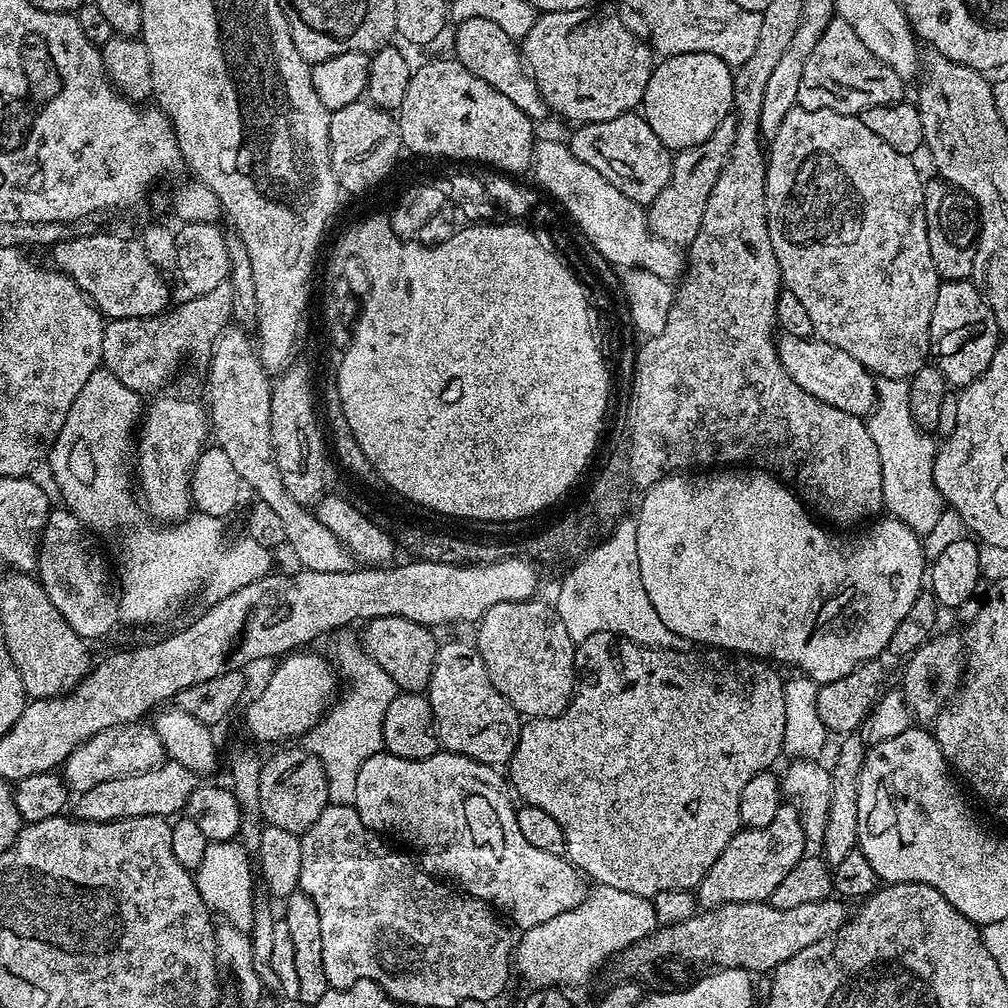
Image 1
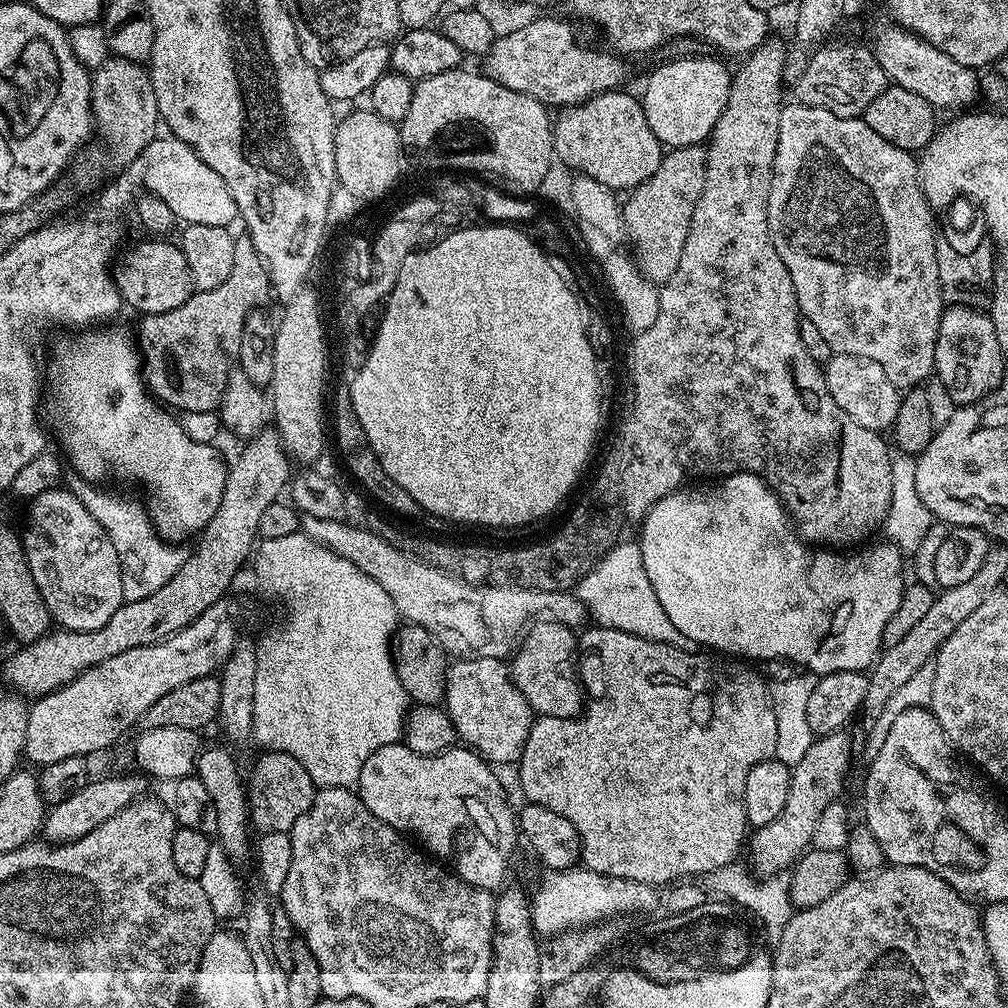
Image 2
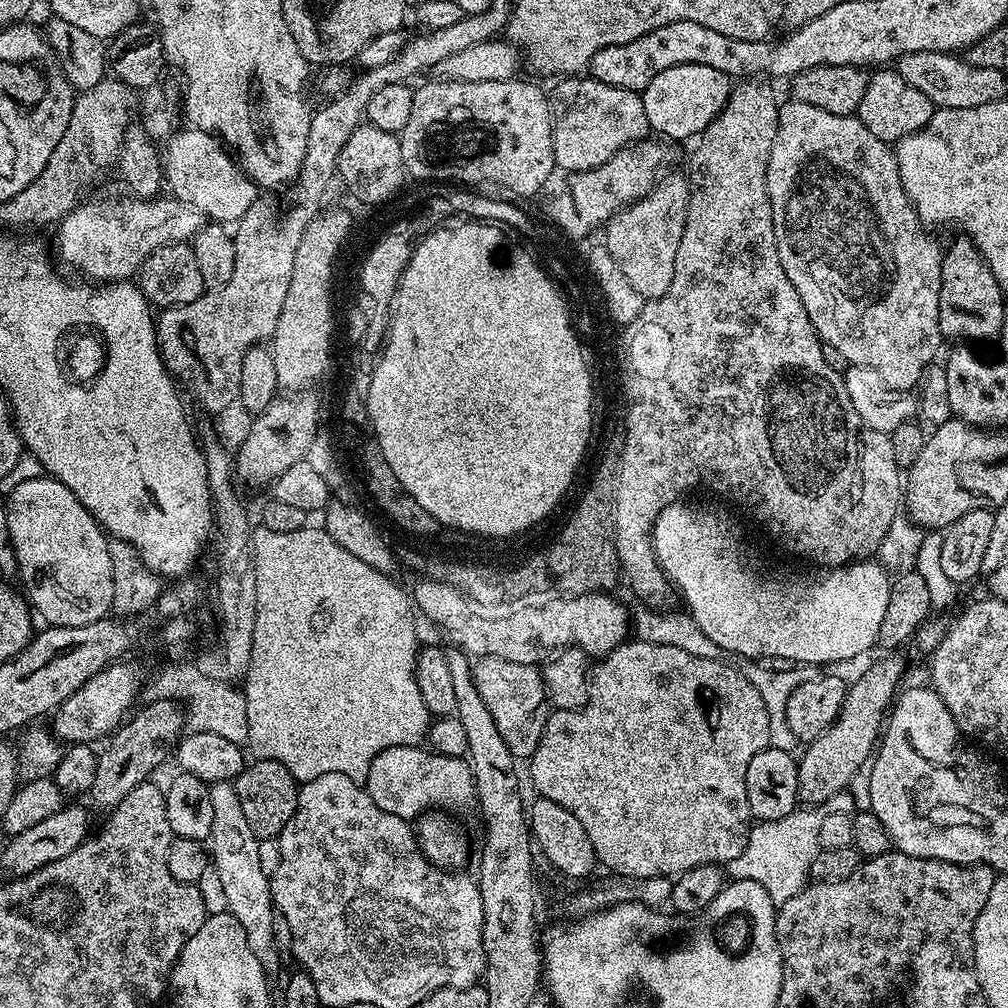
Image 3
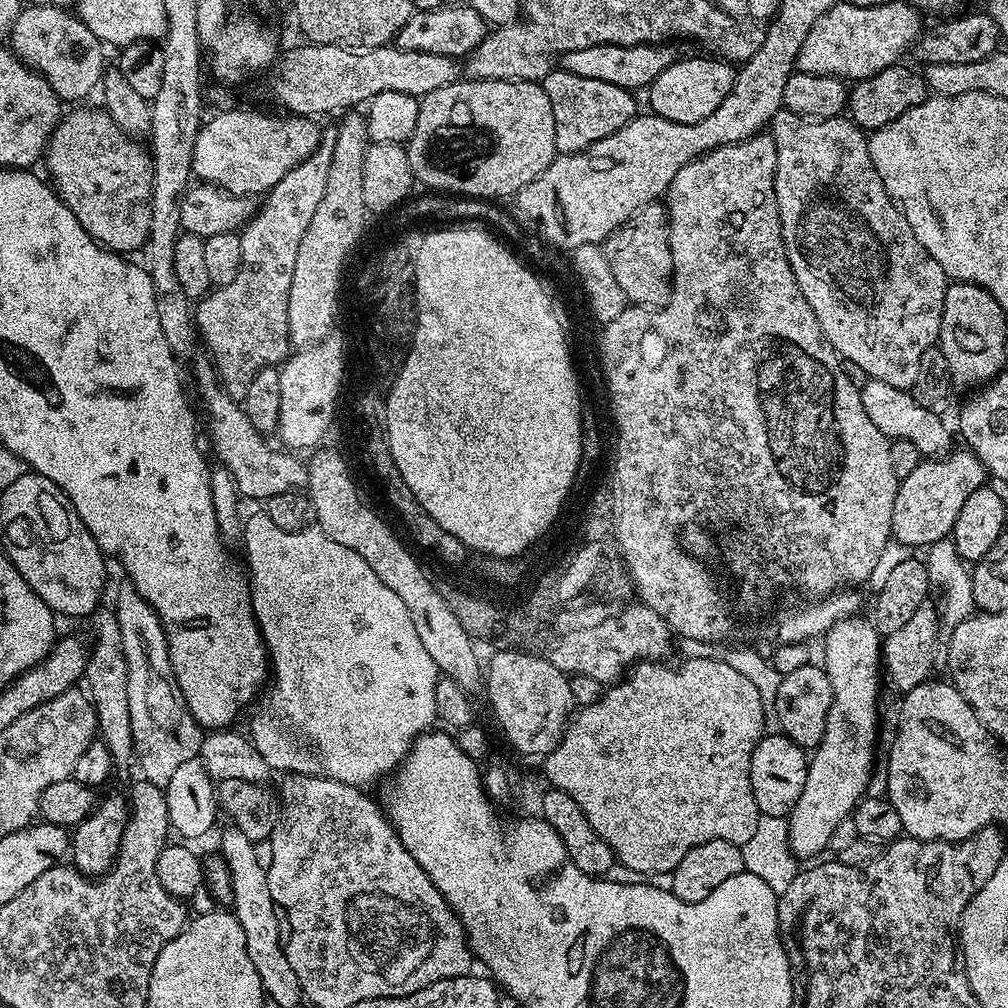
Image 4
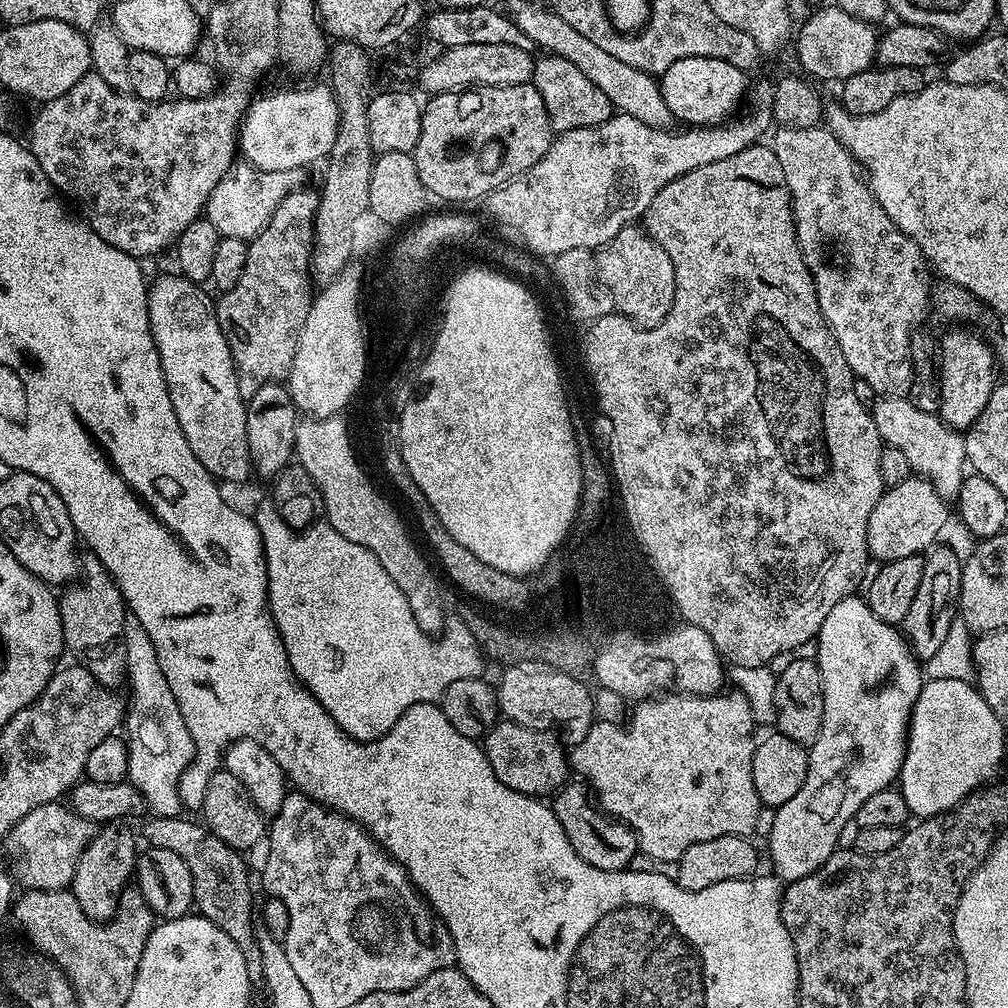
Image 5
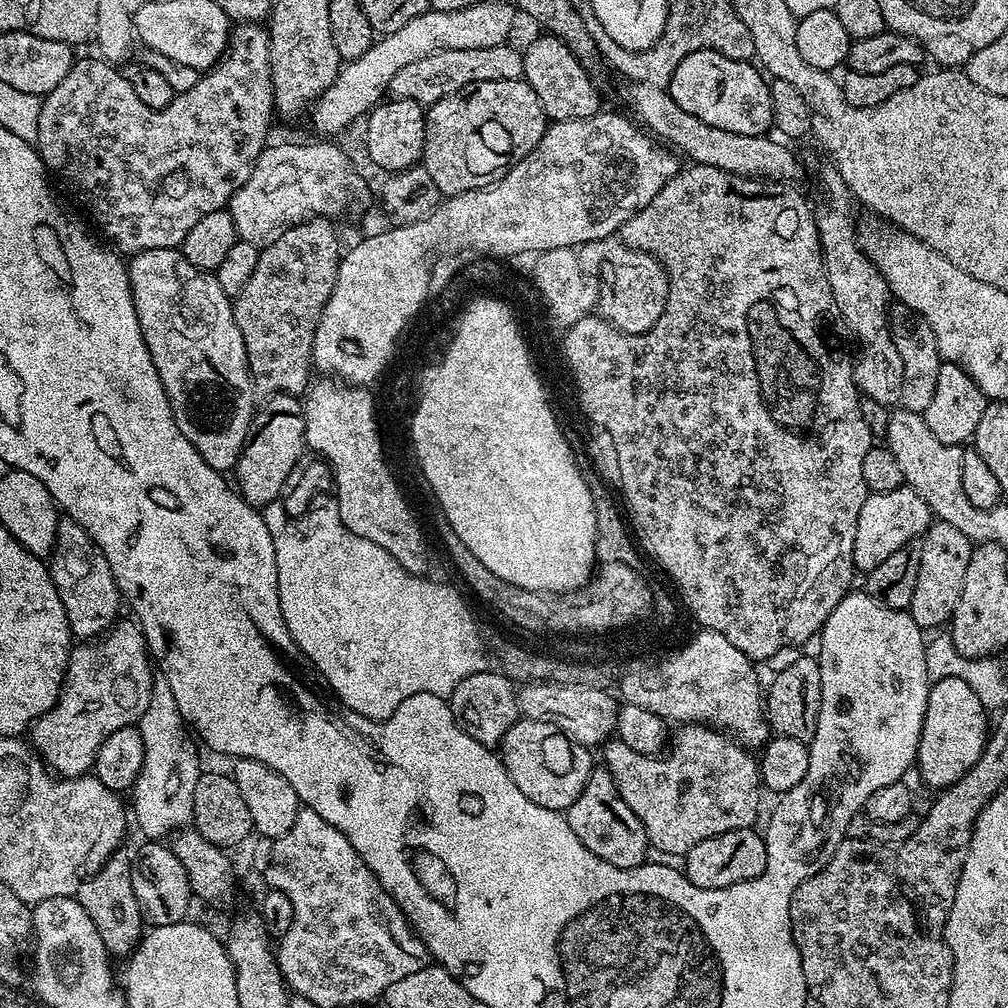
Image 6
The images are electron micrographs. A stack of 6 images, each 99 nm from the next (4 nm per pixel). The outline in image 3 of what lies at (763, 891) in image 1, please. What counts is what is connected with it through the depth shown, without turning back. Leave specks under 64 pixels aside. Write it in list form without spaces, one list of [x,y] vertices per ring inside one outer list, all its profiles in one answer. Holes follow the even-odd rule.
[[[884,654],[881,660],[876,660],[853,684],[845,691],[842,710],[838,718],[818,738],[811,740],[798,756],[798,790],[800,800],[805,805],[827,804],[835,801],[835,796],[851,782],[852,778],[859,777],[859,768],[869,763],[874,749],[882,736],[882,725],[902,688],[902,681],[906,673],[906,665],[900,654]]]

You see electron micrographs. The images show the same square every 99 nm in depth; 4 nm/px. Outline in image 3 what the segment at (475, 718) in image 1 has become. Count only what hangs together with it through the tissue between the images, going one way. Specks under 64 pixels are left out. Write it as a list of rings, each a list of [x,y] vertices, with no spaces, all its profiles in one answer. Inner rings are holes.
[[[481,656],[475,661],[474,675],[478,694],[482,694],[482,702],[486,702],[486,710],[490,710],[494,726],[498,726],[498,734],[502,734],[502,742],[506,742],[513,756],[531,758],[550,715],[548,689],[544,686],[541,669],[531,664]]]

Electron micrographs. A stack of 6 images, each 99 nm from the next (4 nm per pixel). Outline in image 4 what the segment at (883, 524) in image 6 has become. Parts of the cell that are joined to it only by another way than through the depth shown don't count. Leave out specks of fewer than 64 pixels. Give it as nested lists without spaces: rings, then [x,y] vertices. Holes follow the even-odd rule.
[[[967,450],[956,451],[949,451],[939,458],[921,459],[914,474],[910,474],[910,478],[900,481],[892,511],[892,540],[895,543],[906,544],[909,549],[916,550],[916,548],[923,549],[929,544],[945,539],[951,533],[954,522],[958,518],[958,510],[962,510],[966,498],[970,498],[970,494],[974,494],[974,490],[985,487],[986,473],[978,457]]]

